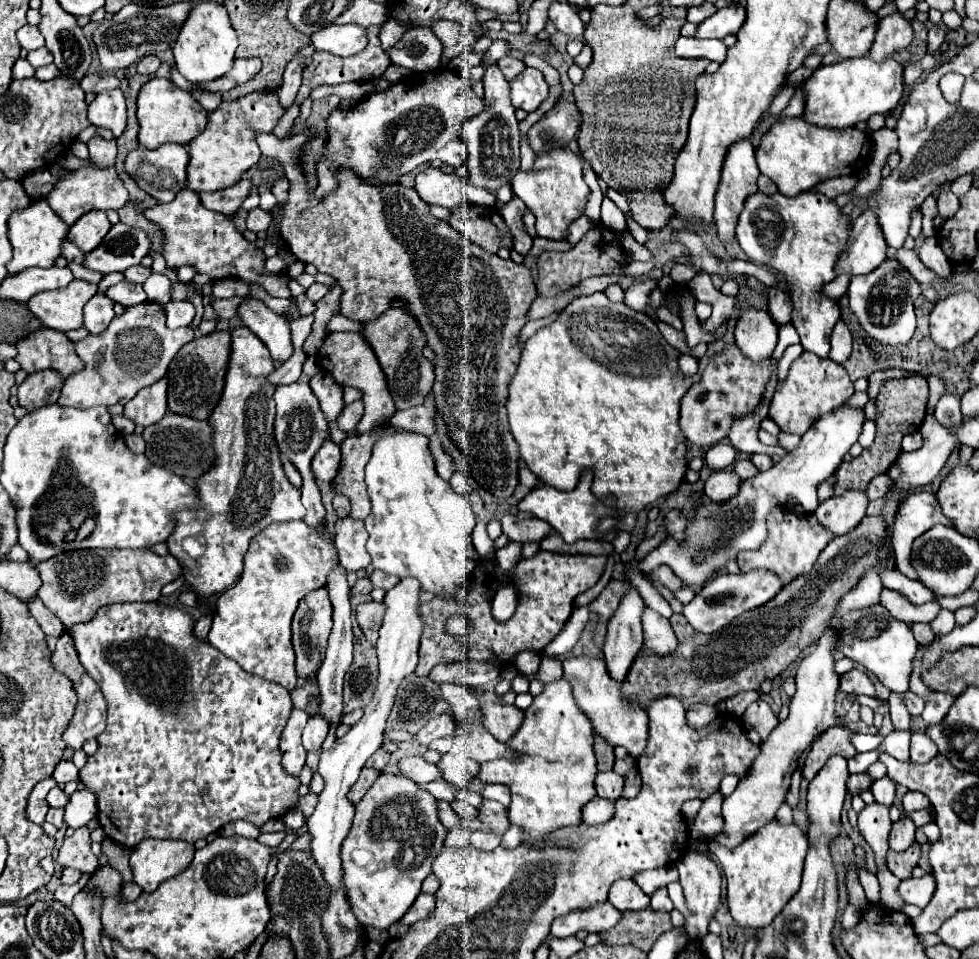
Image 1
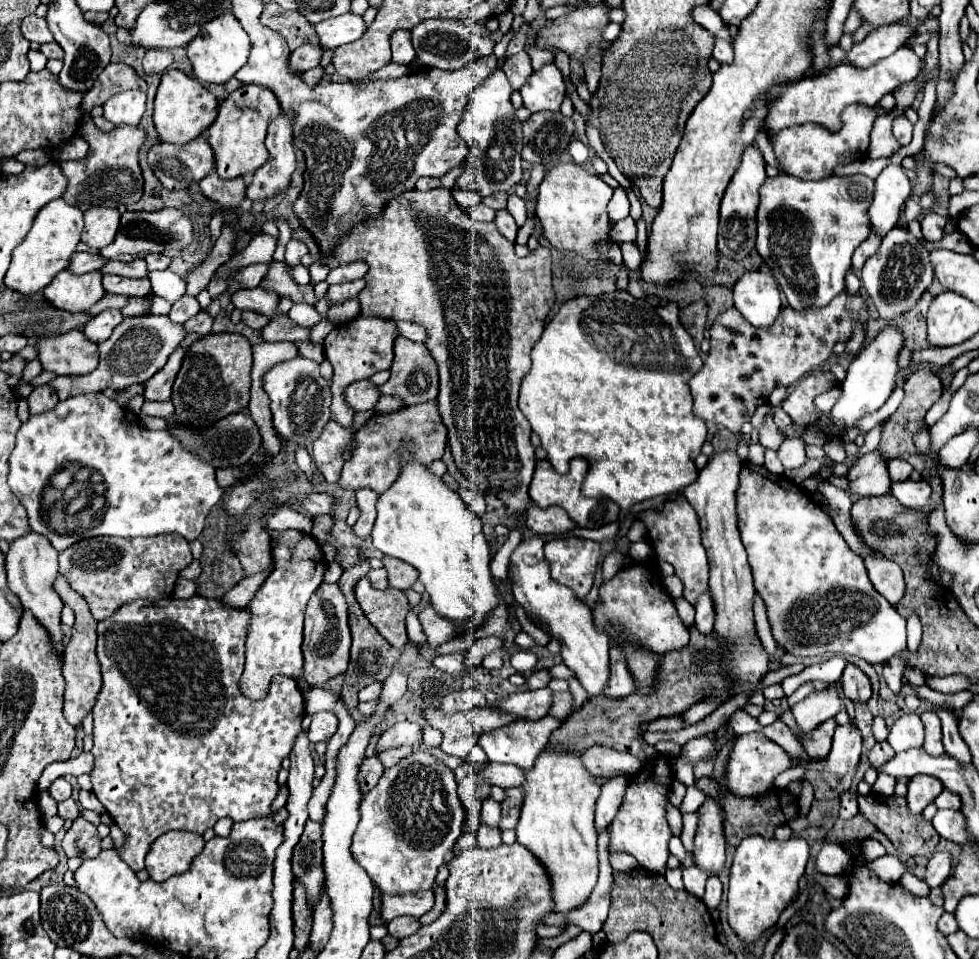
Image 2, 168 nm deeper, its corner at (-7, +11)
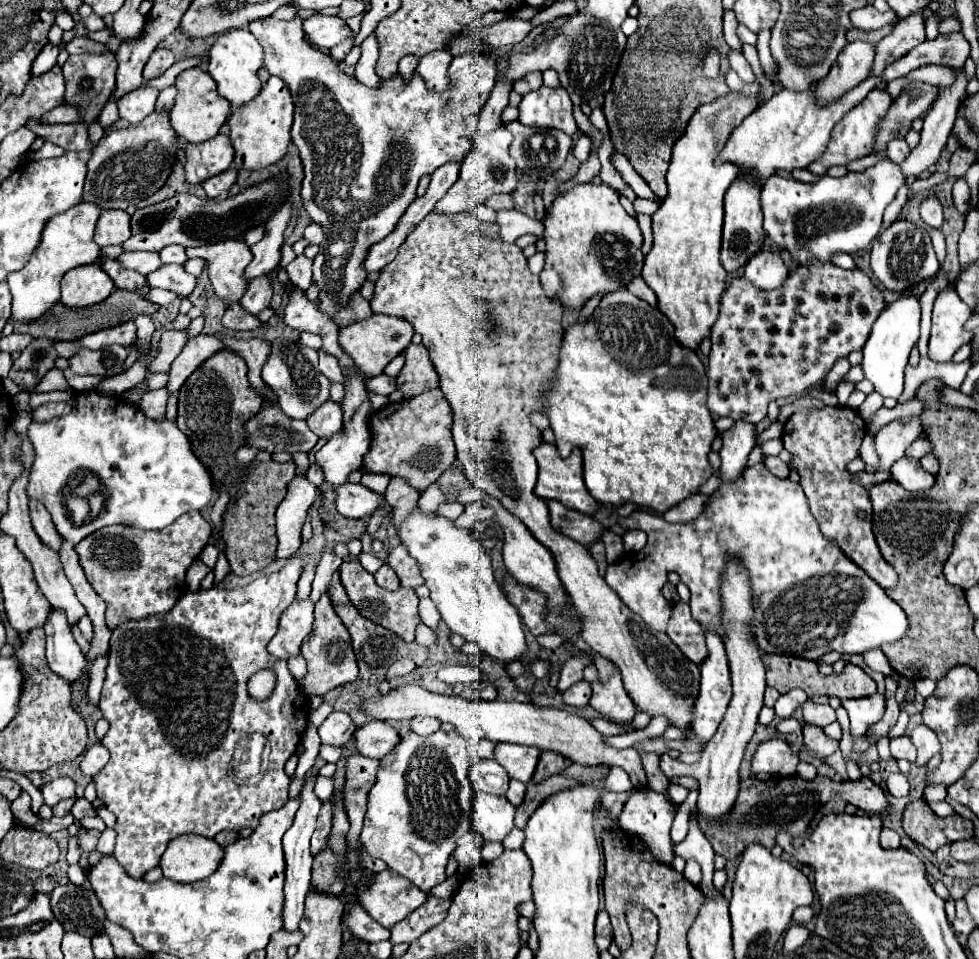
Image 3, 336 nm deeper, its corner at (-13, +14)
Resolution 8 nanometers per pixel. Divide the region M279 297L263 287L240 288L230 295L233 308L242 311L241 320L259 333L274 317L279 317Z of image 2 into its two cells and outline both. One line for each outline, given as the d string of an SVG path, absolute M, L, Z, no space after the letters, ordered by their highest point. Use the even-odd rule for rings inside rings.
M263 287L240 288L230 295L230 301L233 308L240 311L255 311L266 315L269 319L279 317L278 304L279 297L270 290Z
M242 311L241 317L243 324L246 324L257 333L261 332L268 325L269 321L271 321L268 316L255 311Z

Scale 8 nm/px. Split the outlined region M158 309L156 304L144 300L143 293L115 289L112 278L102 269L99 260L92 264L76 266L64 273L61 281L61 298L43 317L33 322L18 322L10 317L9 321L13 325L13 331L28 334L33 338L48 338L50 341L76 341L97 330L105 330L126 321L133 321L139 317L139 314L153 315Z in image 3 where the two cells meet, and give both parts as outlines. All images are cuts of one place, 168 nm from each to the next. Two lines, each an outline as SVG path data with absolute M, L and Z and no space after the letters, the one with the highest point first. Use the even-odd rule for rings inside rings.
M99 260L64 273L59 301L70 308L88 307L106 300L114 289L112 278L102 269Z
M114 289L106 300L92 306L70 308L58 301L51 310L48 310L48 313L36 321L18 322L11 317L9 321L13 325L13 331L28 334L33 338L48 338L50 341L76 341L97 330L105 330L126 321L133 321L139 317L139 314L153 315L158 309L156 304L144 300L143 293Z

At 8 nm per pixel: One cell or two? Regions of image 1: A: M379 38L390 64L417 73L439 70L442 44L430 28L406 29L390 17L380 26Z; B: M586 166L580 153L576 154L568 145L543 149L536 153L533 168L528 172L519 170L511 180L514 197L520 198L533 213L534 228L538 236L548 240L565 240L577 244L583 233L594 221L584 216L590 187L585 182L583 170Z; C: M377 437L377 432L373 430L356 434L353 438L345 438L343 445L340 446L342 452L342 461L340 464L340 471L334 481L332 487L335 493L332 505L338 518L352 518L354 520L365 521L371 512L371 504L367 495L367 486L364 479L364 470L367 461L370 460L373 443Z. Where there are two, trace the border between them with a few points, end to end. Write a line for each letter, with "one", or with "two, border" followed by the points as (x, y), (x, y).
A: two, border (406, 29), (396, 41), (386, 53)
B: two, border (583, 215), (579, 215), (567, 227), (565, 239)
C: two, border (337, 492), (342, 493), (350, 501), (348, 516)

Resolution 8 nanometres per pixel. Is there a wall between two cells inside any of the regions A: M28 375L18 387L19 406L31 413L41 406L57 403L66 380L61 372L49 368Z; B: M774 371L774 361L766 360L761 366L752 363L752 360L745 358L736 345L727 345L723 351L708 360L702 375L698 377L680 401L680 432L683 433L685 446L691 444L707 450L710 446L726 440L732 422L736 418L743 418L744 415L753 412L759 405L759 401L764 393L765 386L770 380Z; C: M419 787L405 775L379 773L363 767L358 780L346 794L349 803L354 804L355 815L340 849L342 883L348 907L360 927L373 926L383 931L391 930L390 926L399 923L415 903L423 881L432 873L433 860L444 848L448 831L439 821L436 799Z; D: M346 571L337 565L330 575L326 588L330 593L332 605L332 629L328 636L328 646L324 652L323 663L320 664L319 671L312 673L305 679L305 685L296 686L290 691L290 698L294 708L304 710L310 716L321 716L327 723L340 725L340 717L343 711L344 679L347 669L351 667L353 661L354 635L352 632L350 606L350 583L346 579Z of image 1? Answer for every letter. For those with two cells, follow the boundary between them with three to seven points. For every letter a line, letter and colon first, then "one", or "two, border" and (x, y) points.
A: one
B: one
C: two, border (380, 773), (360, 800), (354, 804)
D: two, border (315, 674), (319, 691), (318, 714)

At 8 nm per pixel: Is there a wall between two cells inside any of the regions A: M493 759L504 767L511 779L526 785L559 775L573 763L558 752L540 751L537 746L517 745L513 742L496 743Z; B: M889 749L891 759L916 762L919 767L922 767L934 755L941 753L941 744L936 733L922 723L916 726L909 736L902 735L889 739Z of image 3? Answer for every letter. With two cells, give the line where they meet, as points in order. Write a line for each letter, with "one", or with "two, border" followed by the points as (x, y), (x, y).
A: two, border (541, 751), (535, 766), (531, 781)
B: two, border (909, 736), (908, 738), (916, 750), (915, 761)

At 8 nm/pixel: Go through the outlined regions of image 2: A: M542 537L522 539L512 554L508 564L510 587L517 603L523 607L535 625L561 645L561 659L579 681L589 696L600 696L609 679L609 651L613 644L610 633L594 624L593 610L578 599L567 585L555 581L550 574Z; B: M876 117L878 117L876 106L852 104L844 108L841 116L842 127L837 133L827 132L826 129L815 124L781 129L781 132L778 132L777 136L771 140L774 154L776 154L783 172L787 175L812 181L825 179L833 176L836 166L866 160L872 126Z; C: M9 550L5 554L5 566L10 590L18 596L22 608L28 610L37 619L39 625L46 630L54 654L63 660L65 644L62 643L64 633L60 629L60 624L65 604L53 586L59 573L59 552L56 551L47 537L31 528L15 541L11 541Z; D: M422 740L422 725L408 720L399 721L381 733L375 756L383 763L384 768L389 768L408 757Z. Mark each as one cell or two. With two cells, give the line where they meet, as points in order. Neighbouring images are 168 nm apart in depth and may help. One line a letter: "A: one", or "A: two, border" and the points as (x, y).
A: one
B: one
C: one
D: two, border (412, 748), (409, 744), (401, 744), (380, 749), (376, 752)

